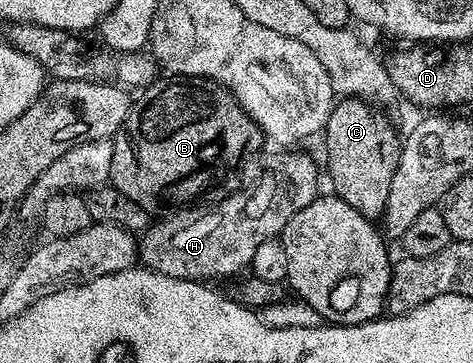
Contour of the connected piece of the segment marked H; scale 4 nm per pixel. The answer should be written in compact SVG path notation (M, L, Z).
M277 152L281 154L262 153L259 158L261 162L261 171L254 176L253 182L246 184L242 190L237 190L234 194L226 196L222 202L217 202L214 206L209 206L206 210L201 210L198 214L189 214L186 218L169 218L166 222L154 221L149 229L144 231L139 238L139 262L146 270L157 270L163 276L175 276L182 278L188 282L205 282L206 280L213 280L209 278L229 278L232 274L237 274L241 269L248 267L253 261L256 250L259 249L259 244L263 244L267 240L277 238L281 230L287 224L287 220L291 220L291 216L295 216L295 212L303 212L303 208L307 208L307 204L311 204L319 197L319 190L317 190L317 166L313 163L313 158L309 154L289 154L293 152Z

